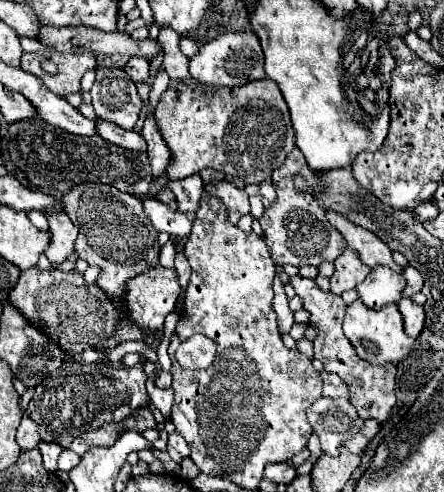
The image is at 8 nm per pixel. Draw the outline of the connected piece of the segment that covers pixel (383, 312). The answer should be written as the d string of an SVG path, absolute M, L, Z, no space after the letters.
M361 300L353 302L351 306L347 306L347 314L343 320L343 332L349 338L349 342L353 344L355 352L363 360L367 360L375 366L397 364L401 358L405 358L411 352L411 348L415 344L415 340L405 334L403 318L395 304L387 304L381 310L369 310Z

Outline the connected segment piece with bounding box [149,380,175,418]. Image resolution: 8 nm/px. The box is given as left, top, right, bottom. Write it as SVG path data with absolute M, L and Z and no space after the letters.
M149 380L149 394L151 394L151 400L155 404L155 408L165 416L169 418L169 412L173 408L173 388L157 388L151 380Z

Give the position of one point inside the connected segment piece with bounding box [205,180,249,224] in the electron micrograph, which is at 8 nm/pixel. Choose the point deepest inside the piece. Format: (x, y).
(235, 199)

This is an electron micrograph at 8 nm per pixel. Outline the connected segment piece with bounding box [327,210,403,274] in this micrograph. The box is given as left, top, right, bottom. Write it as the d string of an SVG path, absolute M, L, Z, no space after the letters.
M333 210L327 212L329 216L329 222L333 222L333 226L343 234L343 238L347 240L347 244L359 252L361 260L369 266L369 268L375 268L375 266L389 266L393 268L395 272L403 272L403 266L399 266L395 260L393 260L393 252L389 250L389 246L385 246L385 242L381 242L373 232L349 222L343 214L337 214Z

